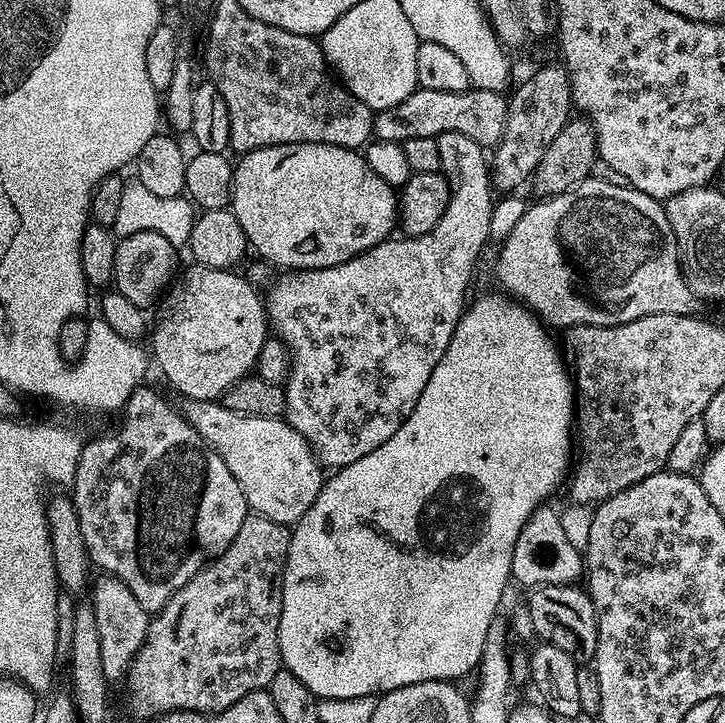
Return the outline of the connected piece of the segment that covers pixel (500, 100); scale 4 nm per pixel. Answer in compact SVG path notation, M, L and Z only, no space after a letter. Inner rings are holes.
M417 87L398 106L390 106L384 112L375 113L372 131L376 140L403 142L410 138L441 136L447 132L466 134L470 142L478 142L485 150L492 150L502 138L506 126L508 101L501 93L469 87L467 92L450 90L426 90Z

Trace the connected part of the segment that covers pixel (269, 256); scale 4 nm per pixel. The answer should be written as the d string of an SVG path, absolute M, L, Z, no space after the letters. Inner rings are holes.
M275 144L259 148L253 152L245 152L235 161L232 169L232 199L230 210L238 218L242 230L246 230L246 238L253 253L257 252L261 261L269 265L277 264L280 270L303 270L305 268L329 268L346 262L351 256L359 256L365 248L373 248L393 235L392 224L398 220L398 192L368 165L365 157L357 149L330 146L329 144Z

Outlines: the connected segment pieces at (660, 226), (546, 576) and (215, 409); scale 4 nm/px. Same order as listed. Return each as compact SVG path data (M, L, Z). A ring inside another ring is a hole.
M589 178L576 184L568 192L557 196L537 199L537 204L532 204L524 213L515 217L512 229L507 238L499 245L500 253L496 256L496 280L501 284L503 291L509 297L515 298L525 308L530 309L540 317L545 325L553 329L567 330L575 328L578 324L593 324L599 328L606 326L618 326L626 322L634 322L643 316L650 314L678 314L679 316L690 316L697 311L698 298L686 286L683 272L680 270L680 251L676 245L676 239L672 233L670 222L664 213L664 204L655 200L652 196L642 194L623 182L611 184L608 180L596 180Z
M541 506L522 526L522 534L518 534L518 542L514 542L514 558L512 559L512 580L525 584L528 590L535 590L542 584L560 586L575 585L576 580L585 575L586 560L581 549L570 546L566 533L562 531L560 512L557 509Z
M185 399L182 404L184 416L190 422L190 426L194 426L194 430L198 430L198 434L202 438L202 442L206 442L210 446L210 450L214 450L214 454L218 454L218 458L222 458L222 462L226 462L226 470L230 470L230 474L234 474L234 478L238 482L238 486L242 486L242 494L246 498L249 509L255 515L265 516L274 522L285 526L294 526L306 514L306 510L310 510L310 506L314 506L314 498L318 498L318 494L322 490L326 479L325 469L319 460L316 459L316 453L312 451L311 446L306 442L306 438L302 438L296 430L288 425L287 420L271 416L270 418L262 418L261 416L247 416L246 414L234 414L234 410L230 410L220 400L189 400Z

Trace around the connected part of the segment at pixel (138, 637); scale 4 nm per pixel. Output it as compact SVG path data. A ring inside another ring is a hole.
M100 574L91 581L90 601L94 610L95 621L98 624L99 649L102 652L102 669L109 682L127 673L132 665L132 659L138 654L142 642L148 637L148 621L150 613L144 609L142 602L134 598L130 586L116 576Z

